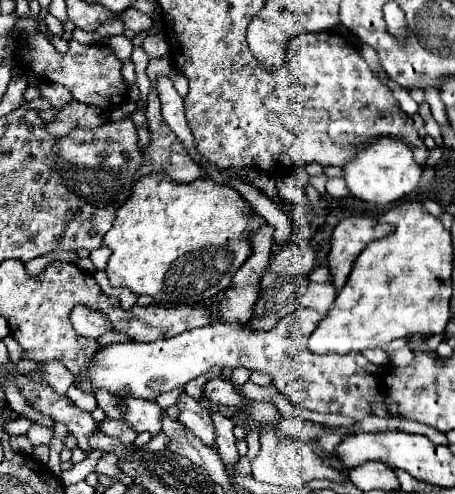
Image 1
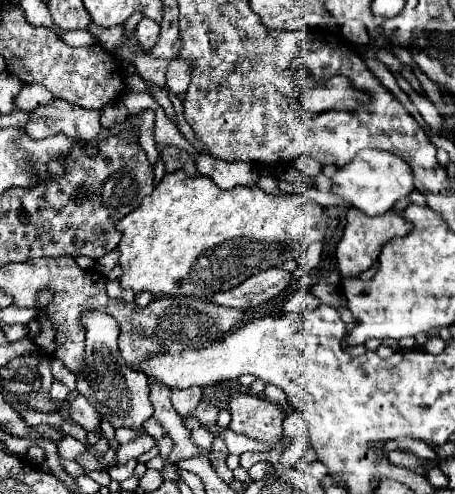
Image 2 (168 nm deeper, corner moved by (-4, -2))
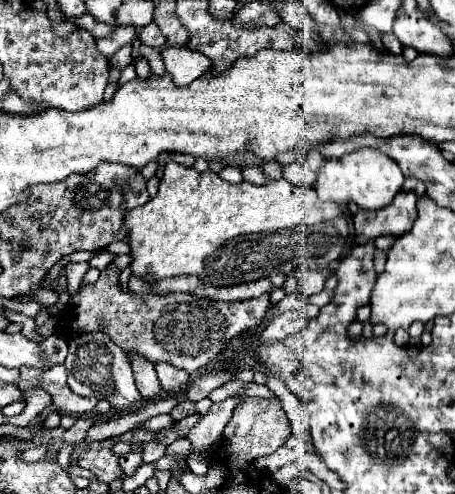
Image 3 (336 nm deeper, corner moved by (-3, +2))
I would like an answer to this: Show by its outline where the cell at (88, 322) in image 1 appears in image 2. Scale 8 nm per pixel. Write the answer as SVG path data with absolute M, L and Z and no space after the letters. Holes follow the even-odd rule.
M89 311L83 315L85 325L85 363L75 373L77 377L77 391L87 397L87 401L97 409L97 413L109 423L129 429L141 429L143 423L153 417L153 405L149 401L149 383L147 375L141 371L135 371L127 367L125 359L121 357L117 349L117 337L119 327L117 321L111 319L111 315L101 315L97 311Z

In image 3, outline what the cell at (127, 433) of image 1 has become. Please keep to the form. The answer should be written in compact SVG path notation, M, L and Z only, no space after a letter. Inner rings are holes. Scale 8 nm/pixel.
M130 451L126 455L120 455L120 467L126 475L132 475L142 465L142 457L138 451Z

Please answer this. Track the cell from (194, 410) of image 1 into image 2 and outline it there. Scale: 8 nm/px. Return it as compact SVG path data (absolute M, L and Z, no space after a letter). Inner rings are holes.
M189 387L189 389L171 389L171 403L175 411L187 419L191 417L191 411L197 407L201 401L201 389L199 387Z

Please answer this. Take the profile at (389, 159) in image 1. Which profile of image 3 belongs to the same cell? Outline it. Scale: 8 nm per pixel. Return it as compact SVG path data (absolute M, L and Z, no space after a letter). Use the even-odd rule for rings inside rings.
M360 149L354 153L346 153L342 157L330 157L326 165L318 171L316 193L322 201L332 203L356 203L360 209L380 209L392 203L394 195L404 185L404 173L396 165L394 159L376 151L376 149Z

